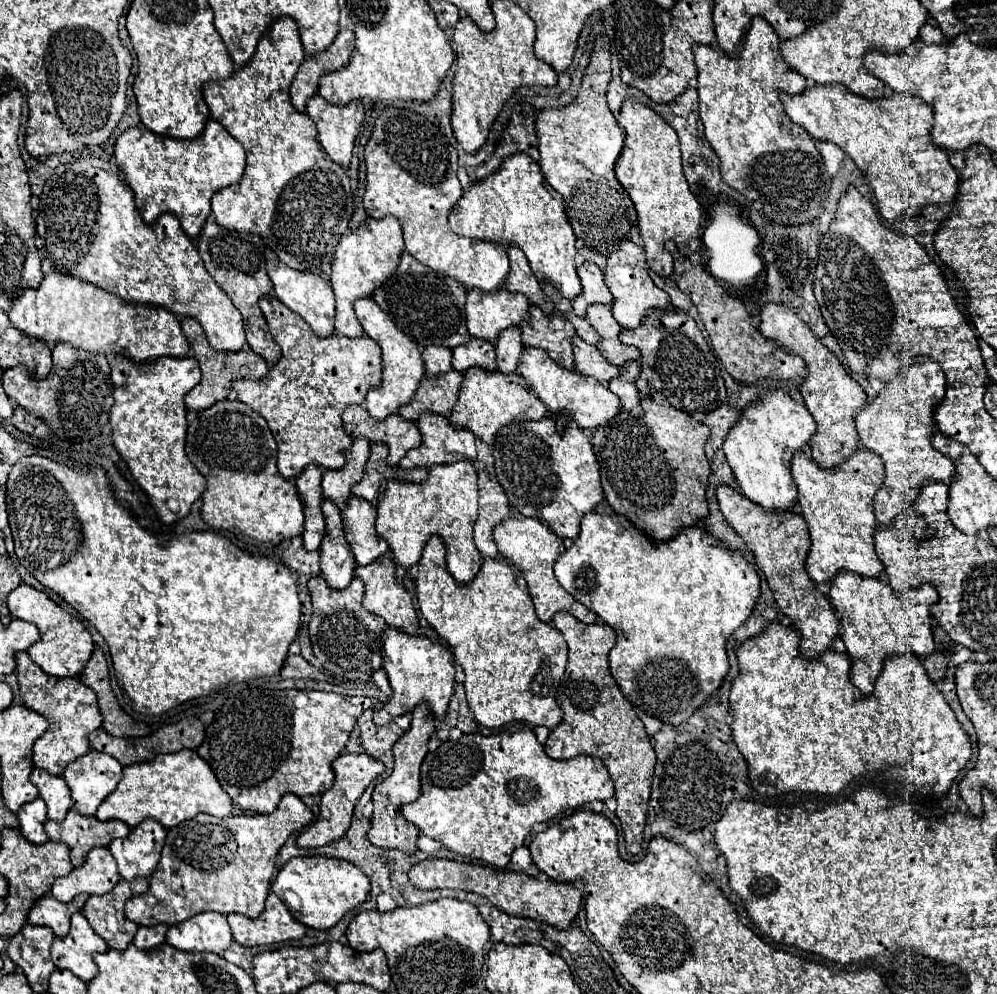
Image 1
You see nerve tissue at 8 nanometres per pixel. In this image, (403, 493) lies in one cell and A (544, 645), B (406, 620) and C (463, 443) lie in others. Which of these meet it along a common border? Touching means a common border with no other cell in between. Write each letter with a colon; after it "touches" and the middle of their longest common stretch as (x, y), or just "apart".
A: touches (445, 561)
B: touches (392, 558)
C: touches (453, 463)

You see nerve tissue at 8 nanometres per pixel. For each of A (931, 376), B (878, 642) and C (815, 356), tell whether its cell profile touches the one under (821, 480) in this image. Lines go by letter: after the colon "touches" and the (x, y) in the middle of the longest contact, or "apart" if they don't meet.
A: touches (883, 481)
B: touches (855, 573)
C: touches (830, 468)

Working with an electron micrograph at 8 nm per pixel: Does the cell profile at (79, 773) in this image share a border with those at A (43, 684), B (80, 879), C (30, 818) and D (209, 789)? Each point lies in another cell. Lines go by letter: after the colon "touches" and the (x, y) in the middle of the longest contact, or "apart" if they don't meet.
A: touches (74, 759)
B: apart
C: apart
D: touches (110, 792)

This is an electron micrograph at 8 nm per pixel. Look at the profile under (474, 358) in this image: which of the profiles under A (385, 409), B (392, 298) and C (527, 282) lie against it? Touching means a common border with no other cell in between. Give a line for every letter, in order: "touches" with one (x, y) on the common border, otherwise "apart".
A: apart
B: touches (463, 343)
C: apart

